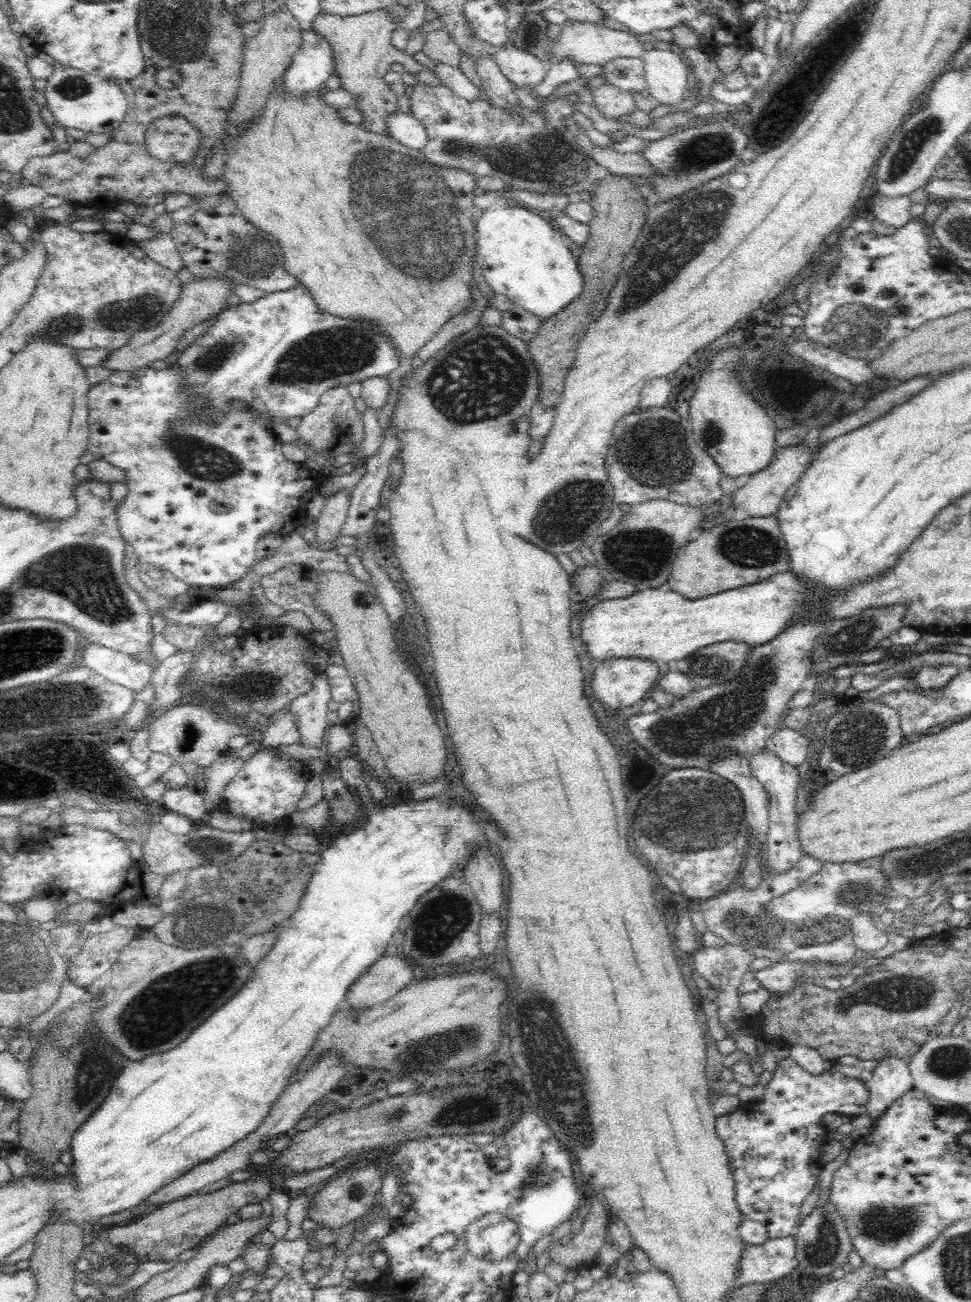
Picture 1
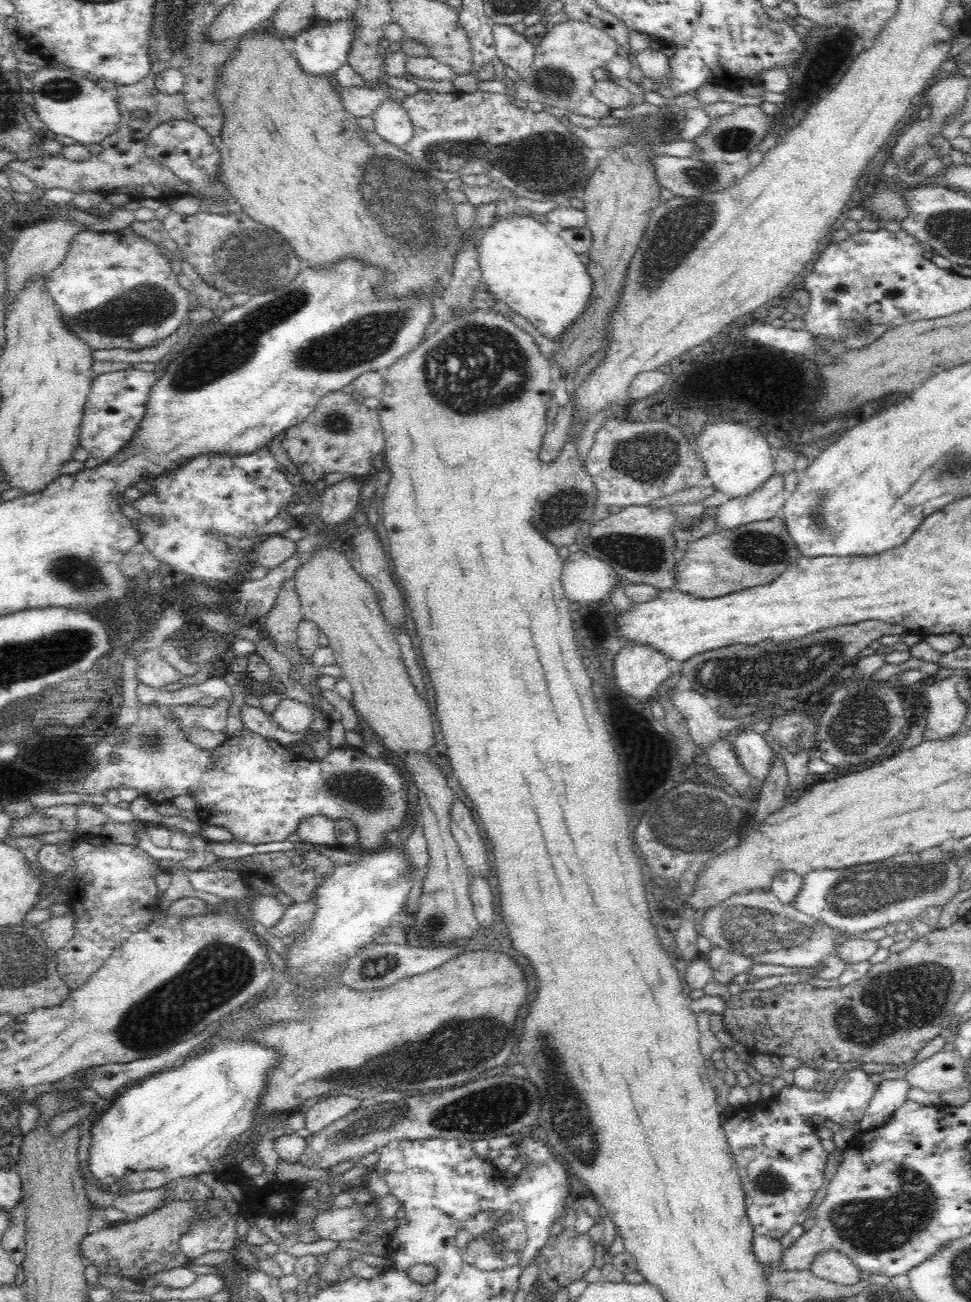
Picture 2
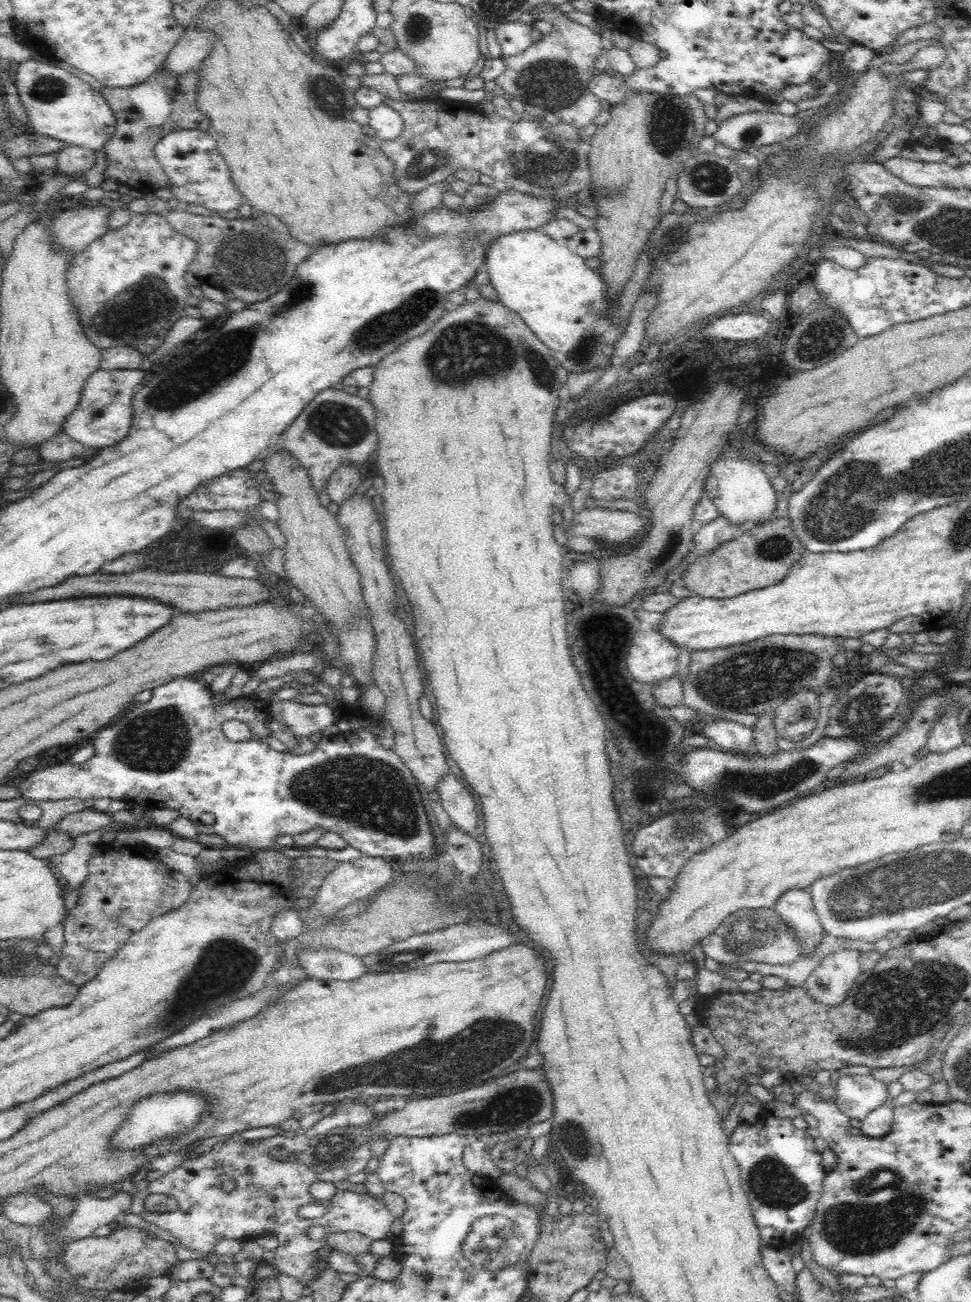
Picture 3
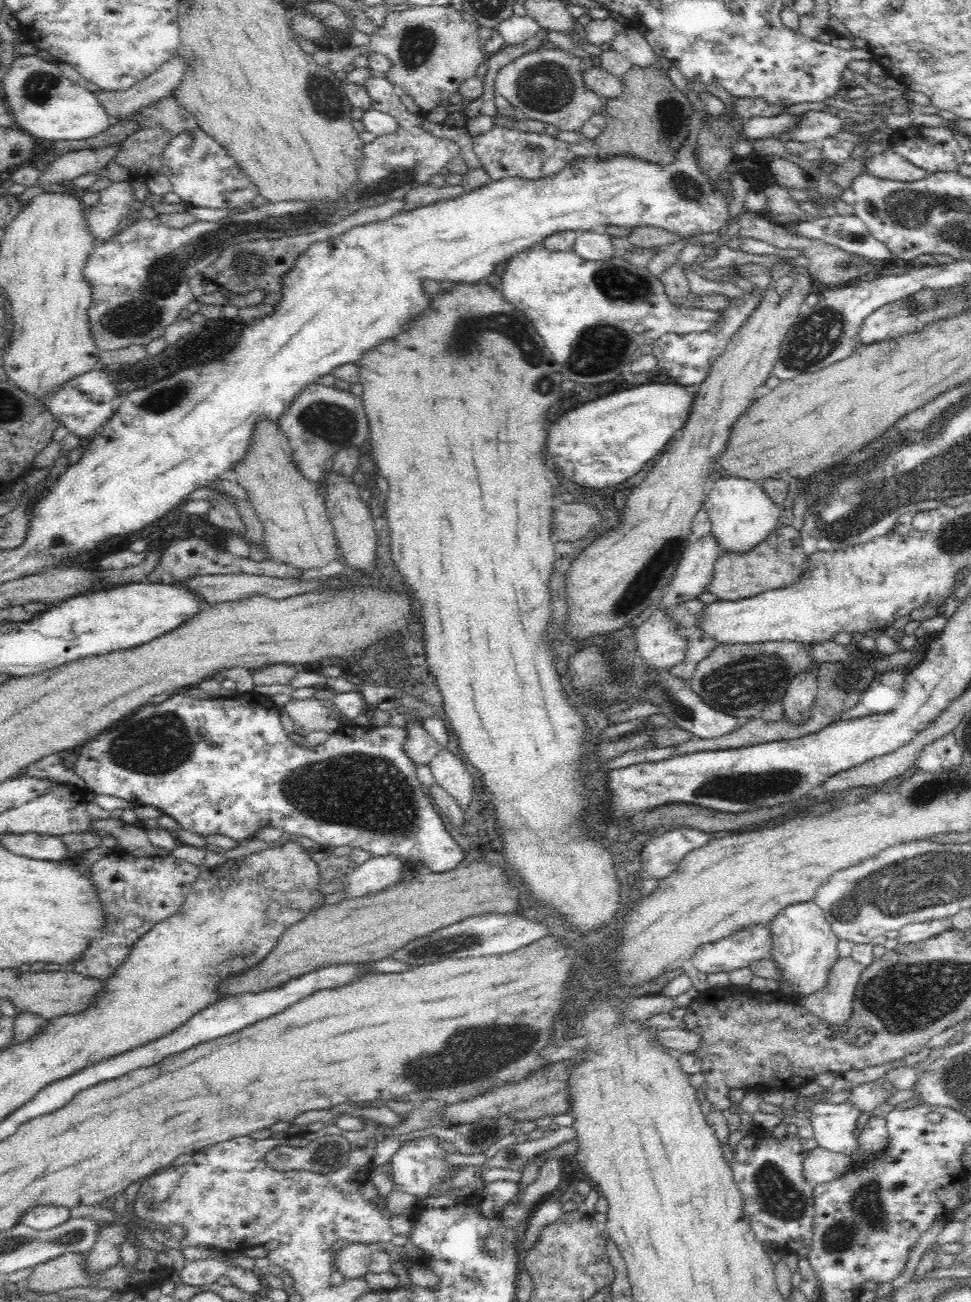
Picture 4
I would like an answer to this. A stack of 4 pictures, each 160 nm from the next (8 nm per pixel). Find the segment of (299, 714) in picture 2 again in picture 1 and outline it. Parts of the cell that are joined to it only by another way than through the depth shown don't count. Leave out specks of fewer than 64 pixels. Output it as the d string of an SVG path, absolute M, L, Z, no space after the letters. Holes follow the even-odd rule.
M290 711L276 713L262 731L260 742L267 748L294 744L298 740L298 729L294 725L294 715Z

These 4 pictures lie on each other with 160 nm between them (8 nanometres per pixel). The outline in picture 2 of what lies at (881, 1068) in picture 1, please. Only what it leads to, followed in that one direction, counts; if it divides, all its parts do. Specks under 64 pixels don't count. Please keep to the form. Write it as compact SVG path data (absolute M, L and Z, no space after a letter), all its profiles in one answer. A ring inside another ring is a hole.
M882 1078L860 1121L861 1129L872 1130L884 1124L889 1116L904 1104L910 1090L910 1083L905 1078Z

